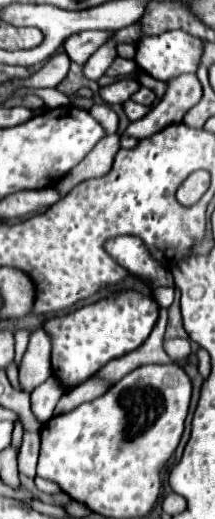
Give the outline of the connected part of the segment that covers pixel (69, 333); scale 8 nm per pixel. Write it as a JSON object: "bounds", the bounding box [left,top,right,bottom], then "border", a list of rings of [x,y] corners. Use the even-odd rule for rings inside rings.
{"bounds":[41,289,159,387],"border":[[[121,289],[93,305],[85,305],[67,315],[47,319],[41,329],[51,339],[53,373],[63,381],[65,387],[75,387],[77,383],[85,381],[91,371],[97,371],[101,365],[109,363],[115,357],[135,351],[151,333],[157,321],[157,313],[159,305],[149,295],[133,289]]]}

